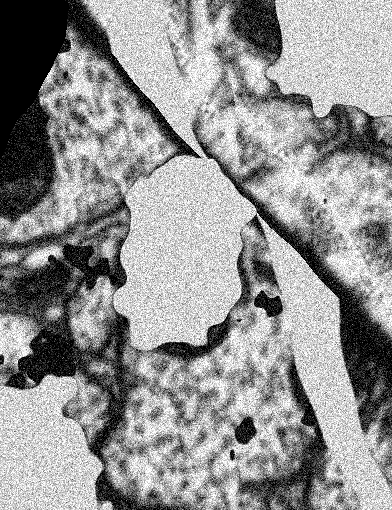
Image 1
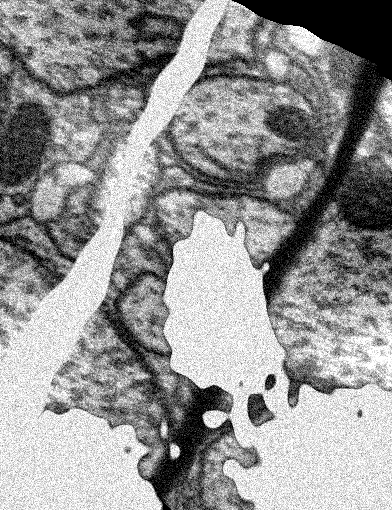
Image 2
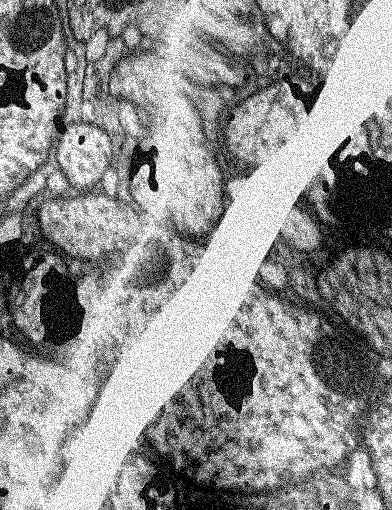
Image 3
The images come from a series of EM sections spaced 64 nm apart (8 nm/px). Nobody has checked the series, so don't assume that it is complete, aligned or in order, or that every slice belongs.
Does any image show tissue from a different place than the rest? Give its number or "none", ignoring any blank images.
none

